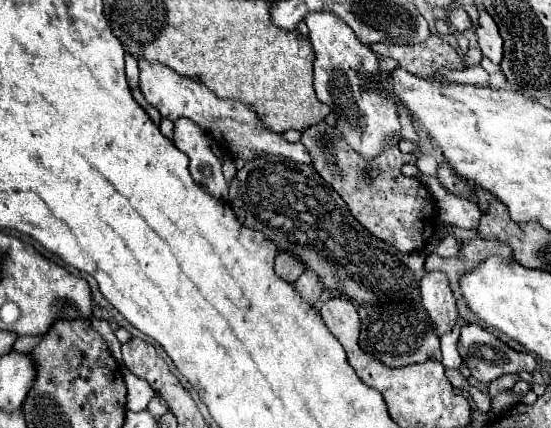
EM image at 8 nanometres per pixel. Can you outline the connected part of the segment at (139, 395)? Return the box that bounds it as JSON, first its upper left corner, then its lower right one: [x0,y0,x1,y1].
[123,367,155,411]

